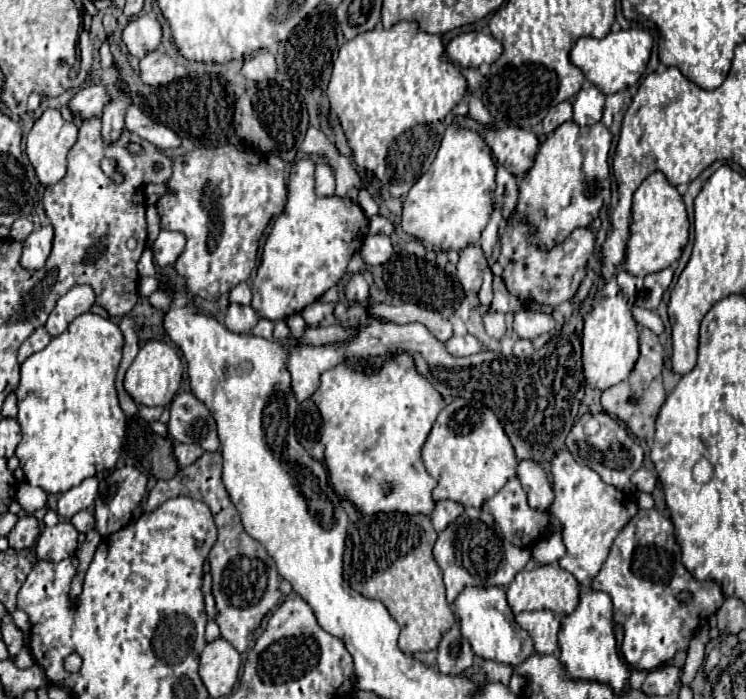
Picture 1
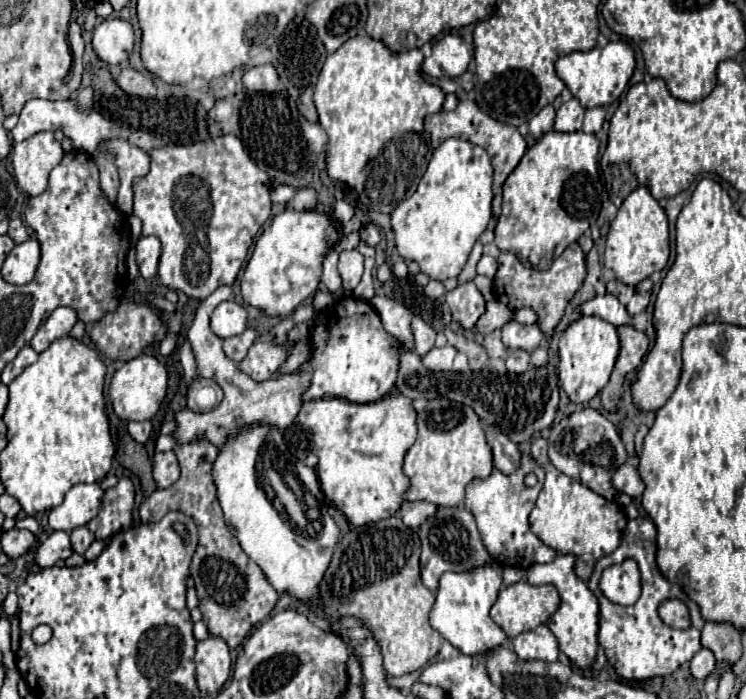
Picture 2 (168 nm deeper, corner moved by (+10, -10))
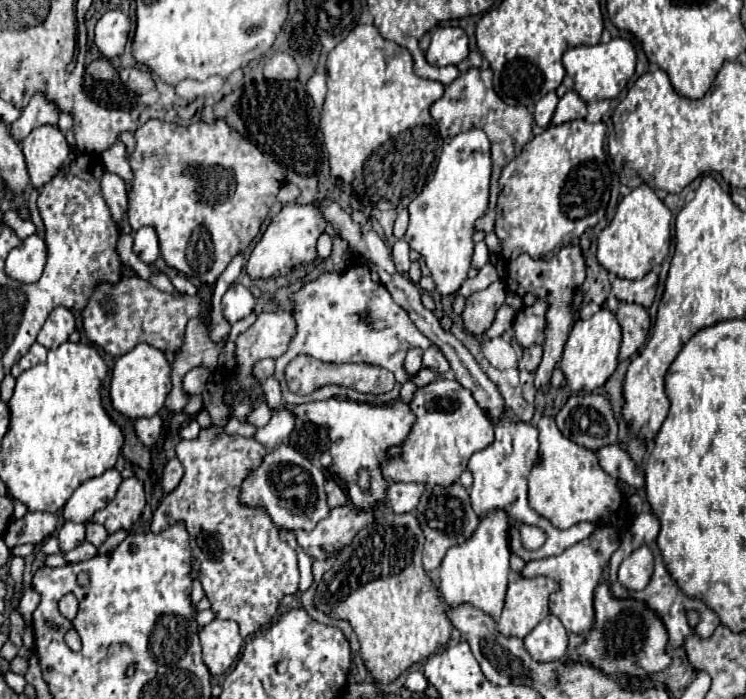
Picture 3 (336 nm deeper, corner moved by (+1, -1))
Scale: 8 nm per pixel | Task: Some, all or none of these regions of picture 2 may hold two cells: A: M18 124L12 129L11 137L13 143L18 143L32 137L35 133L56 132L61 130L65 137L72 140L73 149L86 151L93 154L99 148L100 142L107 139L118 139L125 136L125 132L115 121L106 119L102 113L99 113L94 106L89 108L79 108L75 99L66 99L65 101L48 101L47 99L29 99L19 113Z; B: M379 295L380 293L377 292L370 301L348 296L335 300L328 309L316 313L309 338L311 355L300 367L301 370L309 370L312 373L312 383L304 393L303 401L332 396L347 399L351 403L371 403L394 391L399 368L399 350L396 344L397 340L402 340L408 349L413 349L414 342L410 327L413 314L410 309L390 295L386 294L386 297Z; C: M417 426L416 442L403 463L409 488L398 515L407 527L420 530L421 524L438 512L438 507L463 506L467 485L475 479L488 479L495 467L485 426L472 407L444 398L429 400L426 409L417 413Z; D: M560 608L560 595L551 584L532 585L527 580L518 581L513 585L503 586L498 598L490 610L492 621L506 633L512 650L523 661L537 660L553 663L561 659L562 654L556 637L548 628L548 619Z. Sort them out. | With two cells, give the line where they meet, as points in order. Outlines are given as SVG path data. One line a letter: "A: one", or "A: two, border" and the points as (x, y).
A: one
B: two, border (369, 301), (369, 304), (377, 313), (383, 328), (397, 339)
C: two, border (405, 500), (426, 500), (438, 506)
D: two, border (545, 624), (541, 623), (534, 628), (522, 630), (510, 641)

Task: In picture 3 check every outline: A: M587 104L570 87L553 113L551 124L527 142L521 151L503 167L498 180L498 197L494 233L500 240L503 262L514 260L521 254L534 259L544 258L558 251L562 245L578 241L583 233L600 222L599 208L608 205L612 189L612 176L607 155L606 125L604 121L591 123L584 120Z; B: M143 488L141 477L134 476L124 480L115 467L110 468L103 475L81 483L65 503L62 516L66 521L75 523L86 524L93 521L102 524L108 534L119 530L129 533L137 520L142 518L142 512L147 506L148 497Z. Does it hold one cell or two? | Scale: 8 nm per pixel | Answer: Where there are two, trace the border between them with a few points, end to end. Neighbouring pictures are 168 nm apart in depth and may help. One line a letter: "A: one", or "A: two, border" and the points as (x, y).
A: two, border (583, 119), (572, 119), (560, 124), (551, 123)
B: two, border (122, 479), (114, 496), (90, 518), (91, 520)

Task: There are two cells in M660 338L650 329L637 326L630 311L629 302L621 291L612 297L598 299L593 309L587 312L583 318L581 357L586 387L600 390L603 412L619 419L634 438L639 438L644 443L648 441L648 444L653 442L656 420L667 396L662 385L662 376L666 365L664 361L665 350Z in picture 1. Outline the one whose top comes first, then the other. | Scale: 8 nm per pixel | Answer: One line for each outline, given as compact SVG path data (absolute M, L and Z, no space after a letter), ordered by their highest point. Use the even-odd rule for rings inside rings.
M623 292L598 299L593 309L584 315L581 347L586 387L603 392L630 375L639 356L639 326Z
M639 326L639 356L630 370L630 375L624 381L620 381L601 393L603 412L619 419L634 438L639 438L644 443L648 441L648 444L653 442L656 420L667 396L662 385L662 376L666 365L665 350L660 338L650 329Z

